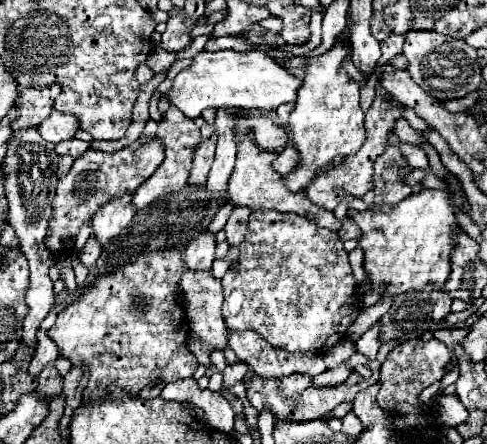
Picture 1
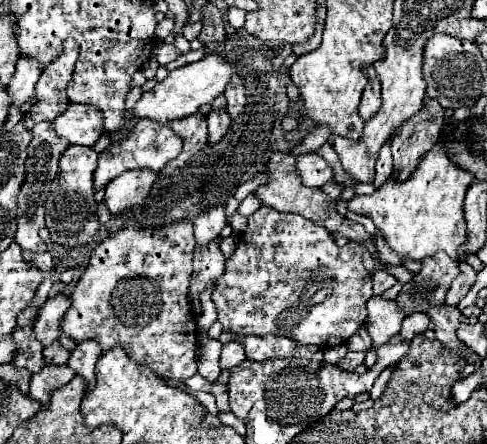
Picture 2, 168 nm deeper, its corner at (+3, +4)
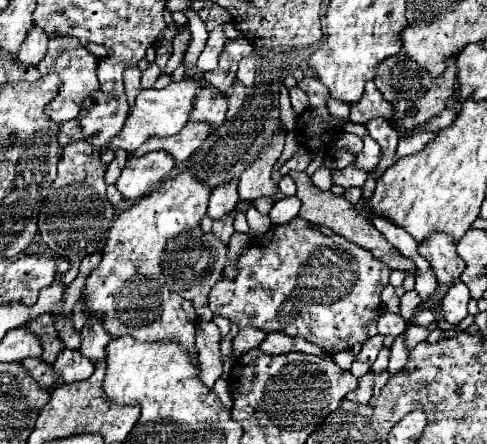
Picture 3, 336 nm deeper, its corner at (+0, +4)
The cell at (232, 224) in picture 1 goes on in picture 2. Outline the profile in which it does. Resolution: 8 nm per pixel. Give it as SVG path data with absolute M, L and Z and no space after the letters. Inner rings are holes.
M249 195L249 197L245 197L243 201L241 201L241 205L239 205L239 213L241 215L251 215L251 213L255 213L259 207L261 207L263 203L259 201L259 197L253 197L253 195Z

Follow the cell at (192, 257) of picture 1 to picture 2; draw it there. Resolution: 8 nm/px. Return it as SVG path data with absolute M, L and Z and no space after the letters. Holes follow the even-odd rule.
M225 205L219 207L211 207L207 211L203 211L201 215L195 217L195 239L199 245L205 245L209 241L213 241L215 237L219 237L221 229L225 227Z

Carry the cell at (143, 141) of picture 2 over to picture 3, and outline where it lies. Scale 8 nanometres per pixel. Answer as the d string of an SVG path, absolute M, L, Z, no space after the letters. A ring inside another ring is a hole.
M188 121L188 125L178 135L150 137L142 147L128 153L128 157L142 157L152 151L164 151L164 153L170 153L176 163L182 163L202 145L202 141L208 137L208 133L210 133L210 129L206 129L206 125Z

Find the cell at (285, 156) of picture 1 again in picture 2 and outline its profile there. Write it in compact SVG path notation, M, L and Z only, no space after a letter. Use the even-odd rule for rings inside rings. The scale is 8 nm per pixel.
M307 153L297 157L297 173L301 175L307 187L323 187L327 181L333 181L333 169L317 153Z

